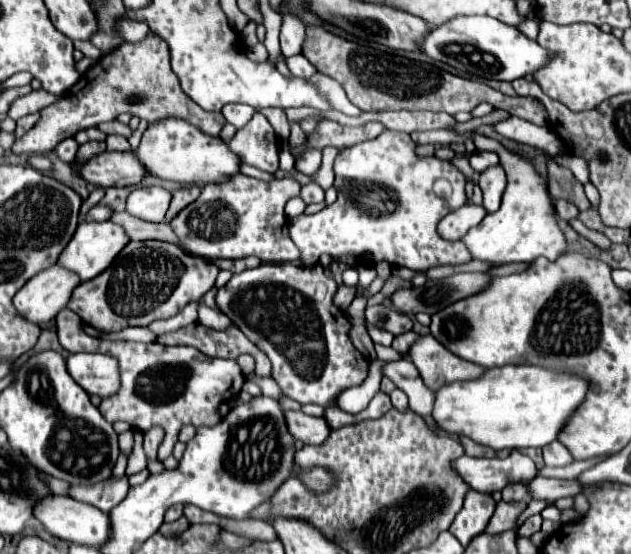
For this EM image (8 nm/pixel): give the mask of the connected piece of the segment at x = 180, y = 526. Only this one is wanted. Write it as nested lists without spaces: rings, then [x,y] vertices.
[[[182,516],[182,518],[178,518],[176,522],[164,522],[158,532],[160,532],[162,536],[168,536],[168,538],[170,538],[170,536],[180,536],[188,526],[190,526],[188,520]]]

